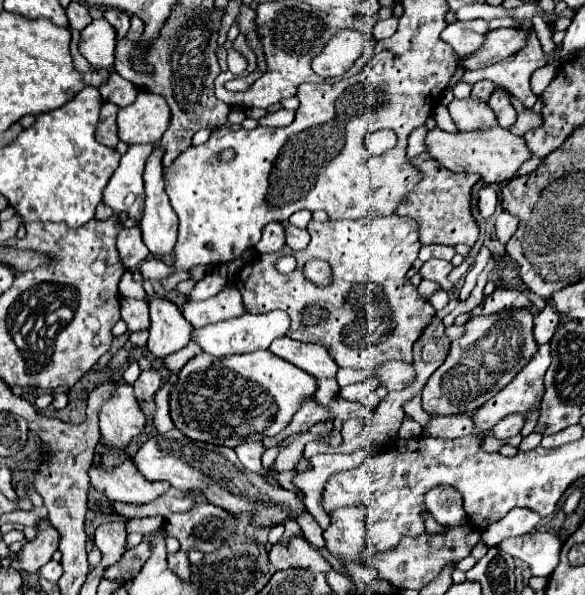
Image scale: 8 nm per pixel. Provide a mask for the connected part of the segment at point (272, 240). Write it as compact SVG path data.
M267 223L263 227L263 237L255 245L255 249L259 253L275 253L281 251L283 245L285 245L285 229L281 227L281 223Z

